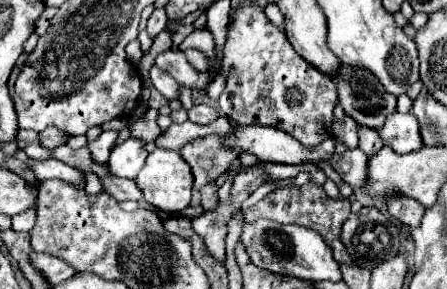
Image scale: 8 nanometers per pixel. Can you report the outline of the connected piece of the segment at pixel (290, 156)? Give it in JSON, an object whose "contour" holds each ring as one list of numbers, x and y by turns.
{"contour":[[249,125,249,127,233,127,233,133,225,139,225,145,235,149,235,151,249,151,253,153,259,161,269,161,269,163,287,163,287,165,297,165,297,163,329,163,331,157,335,155,335,139,328,137,323,141,323,145,317,147,305,147,301,145,295,137,291,137,285,131,279,131,275,127,263,127,263,125]]}

